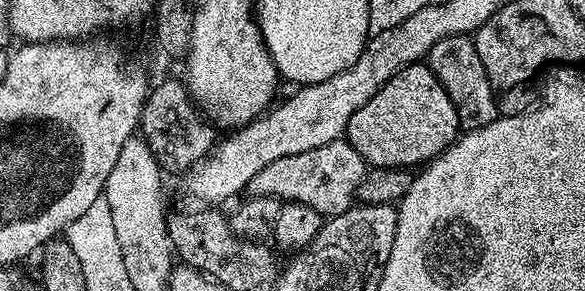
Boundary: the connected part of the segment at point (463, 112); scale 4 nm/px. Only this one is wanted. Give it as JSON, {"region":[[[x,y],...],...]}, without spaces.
{"region":[[[471,35],[447,36],[434,42],[434,46],[428,51],[426,63],[446,90],[464,132],[473,132],[482,126],[490,126],[490,122],[498,119],[498,97],[492,91],[486,66],[482,66],[482,58],[478,58],[476,41]]]}

